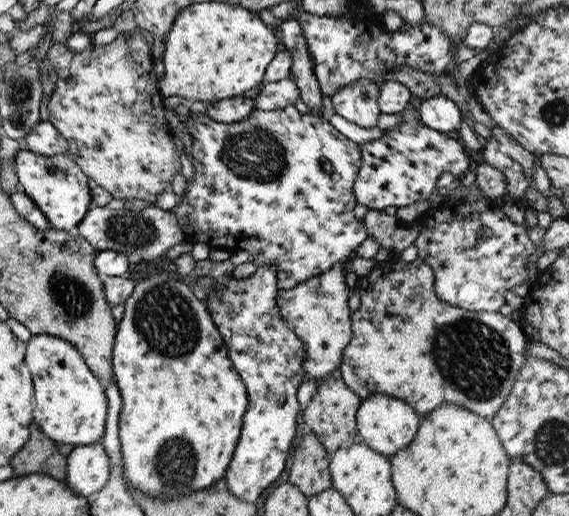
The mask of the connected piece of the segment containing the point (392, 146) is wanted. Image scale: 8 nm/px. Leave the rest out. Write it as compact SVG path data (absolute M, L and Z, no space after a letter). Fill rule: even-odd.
M409 100L399 112L402 121L390 130L384 130L379 139L368 141L360 148L360 167L353 181L352 193L360 205L368 210L383 210L385 207L404 207L429 197L435 189L436 180L442 172L461 177L474 165L474 157L464 154L460 143L445 137L444 132L434 131L418 120Z

